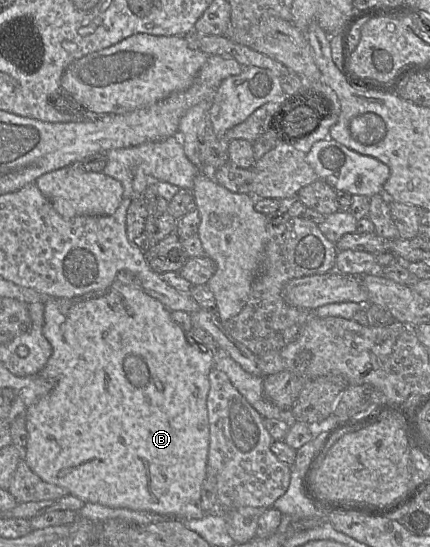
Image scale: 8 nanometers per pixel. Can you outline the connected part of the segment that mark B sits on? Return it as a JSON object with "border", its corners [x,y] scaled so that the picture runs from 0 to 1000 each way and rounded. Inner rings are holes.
{"border":[[[270,512],[240,532],[167,545],[112,545],[102,552],[98,607],[121,633],[121,647],[91,684],[121,693],[126,707],[107,724],[67,742],[56,757],[65,793],[56,843],[67,856],[100,879],[156,894],[160,903],[198,920],[347,934],[423,952],[474,945],[479,938],[467,931],[465,910],[467,890],[479,874],[488,804],[479,731],[488,711],[486,682],[505,647],[444,627],[433,609],[400,585],[398,569],[328,525],[291,521]]]}

